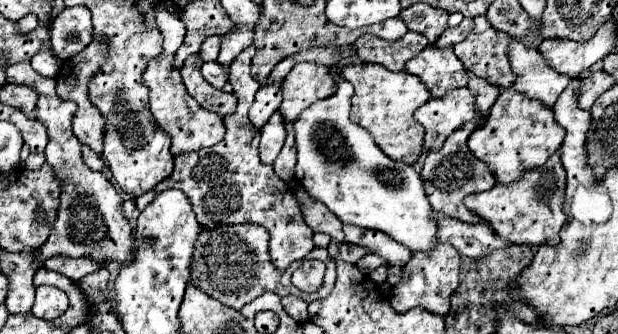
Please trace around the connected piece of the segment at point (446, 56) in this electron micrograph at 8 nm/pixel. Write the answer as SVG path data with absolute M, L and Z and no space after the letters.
M427 46L421 54L417 54L415 58L411 58L407 64L405 64L405 72L421 78L421 82L429 88L431 96L433 98L439 98L439 96L445 96L447 92L453 92L461 86L467 84L467 72L465 72L465 66L463 62L455 56L453 48L433 48L433 46Z

